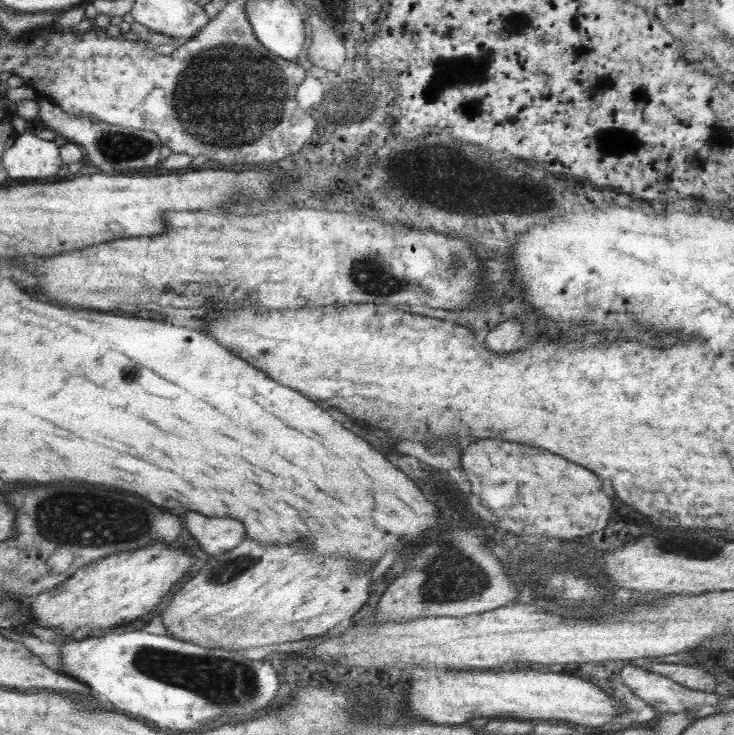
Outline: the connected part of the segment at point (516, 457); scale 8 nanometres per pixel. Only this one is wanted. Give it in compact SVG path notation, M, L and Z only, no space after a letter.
M478 440L464 450L462 468L472 482L472 494L476 494L482 500L482 506L486 506L496 516L500 528L508 528L516 534L536 534L544 538L570 540L598 532L608 524L612 502L602 492L598 478L590 470L554 456L552 452L540 452L538 448L508 444L504 440Z

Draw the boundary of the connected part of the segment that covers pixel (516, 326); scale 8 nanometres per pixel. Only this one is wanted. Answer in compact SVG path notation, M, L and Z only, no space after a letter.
M516 318L496 324L484 340L484 346L492 348L492 352L514 352L528 344L528 340L522 334L521 324Z

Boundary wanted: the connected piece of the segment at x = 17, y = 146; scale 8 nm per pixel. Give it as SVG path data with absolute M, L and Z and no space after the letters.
M33 133L17 134L12 146L4 151L2 161L7 175L16 180L52 178L62 163L54 140L44 140Z

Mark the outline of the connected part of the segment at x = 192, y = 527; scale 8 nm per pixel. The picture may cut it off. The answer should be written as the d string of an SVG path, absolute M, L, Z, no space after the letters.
M184 512L184 519L190 536L209 555L228 552L244 540L244 528L238 520L208 518L198 512Z

